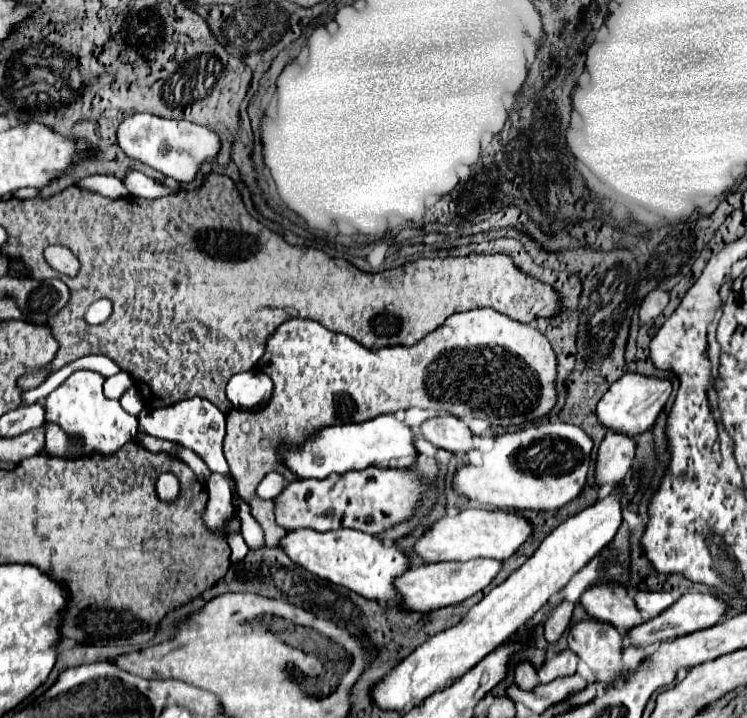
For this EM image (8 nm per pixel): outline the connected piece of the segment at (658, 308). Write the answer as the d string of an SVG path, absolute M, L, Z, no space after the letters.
M653 289L645 301L641 303L641 309L639 309L639 321L641 325L653 321L655 317L659 317L665 309L665 305L669 303L669 291L663 291L663 289Z

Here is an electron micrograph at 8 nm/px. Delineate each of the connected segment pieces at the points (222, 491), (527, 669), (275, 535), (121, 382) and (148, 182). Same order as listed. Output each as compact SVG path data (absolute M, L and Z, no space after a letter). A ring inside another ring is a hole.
M213 473L207 479L207 491L209 491L209 503L207 503L207 511L203 515L203 521L209 529L221 529L223 527L223 519L227 515L231 515L233 505L231 505L231 485L229 485L229 477L227 475L219 475Z
M519 663L515 667L515 683L519 685L519 689L535 689L539 679L537 679L537 671L531 667L531 663Z
M473 309L473 311L465 311L465 313L455 313L451 315L439 329L435 329L433 333L429 333L429 337L425 337L423 341L419 341L417 345L413 347L381 347L377 351L373 349L367 349L363 345L359 345L355 339L351 339L349 335L341 335L341 333L333 333L325 327L321 327L317 321L311 321L311 319L289 319L285 323L281 323L267 339L265 343L265 355L261 357L261 361L255 365L257 371L261 373L267 373L273 383L275 383L275 393L273 393L273 399L267 407L263 409L253 409L253 411L229 411L227 413L227 435L225 435L225 443L223 443L223 451L225 451L225 459L229 463L229 471L235 479L235 495L241 497L245 503L249 503L251 507L251 515L257 519L257 523L263 527L265 531L265 543L267 547L279 547L281 543L281 535L285 535L287 531L281 529L273 517L273 501L265 501L265 499L259 499L255 495L255 489L257 485L261 483L261 479L265 477L265 473L269 471L275 471L275 467L281 469L281 475L287 479L287 481L297 481L299 477L293 477L293 473L285 473L285 465L281 465L281 461L277 461L277 445L281 445L281 441L301 441L301 437L305 437L305 433L313 433L313 429L321 429L321 425L345 425L345 421L369 421L377 415L385 415L385 413L395 413L399 409L409 409L409 407L421 407L421 409L431 409L433 403L441 403L447 401L447 403L465 403L469 405L473 411L479 411L481 415L485 417L493 417L495 425L503 425L503 427L509 427L509 425L523 425L523 423L529 423L529 421L535 421L537 417L543 417L547 415L555 403L557 403L557 355L551 347L551 343L547 341L547 337L533 329L531 325L525 325L525 323L519 323L503 313L495 313L493 309ZM465 351L465 357L469 357L469 363L465 363L467 367L461 371L461 367L457 367L461 355Z
M119 371L117 375L105 379L105 395L107 395L109 399L121 399L121 395L123 395L129 387L133 387L133 385L135 385L135 383L133 383L131 375L129 375L127 371Z
M131 171L123 183L131 191L133 197L143 197L143 199L163 197L165 193L173 193L173 189L185 189L185 185L179 181L175 181L175 183L167 181L167 187L165 187L165 185L157 183L155 179L147 177L143 173L137 173L137 171Z

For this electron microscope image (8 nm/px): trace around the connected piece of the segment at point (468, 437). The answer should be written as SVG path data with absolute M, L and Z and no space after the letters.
M435 417L419 427L419 433L433 445L451 453L469 453L475 449L473 431L459 417Z

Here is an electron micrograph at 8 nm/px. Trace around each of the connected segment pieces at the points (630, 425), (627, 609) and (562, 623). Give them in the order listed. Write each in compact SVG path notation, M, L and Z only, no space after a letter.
M629 371L619 381L615 381L609 387L609 391L603 395L603 399L597 405L597 417L607 429L611 429L615 433L625 433L629 437L637 437L655 423L655 419L663 411L671 391L673 391L673 383L669 379Z
M595 585L583 593L581 603L589 615L625 633L645 623L641 611L633 601L633 593L619 585Z
M563 601L557 609L551 611L549 619L545 621L545 639L547 639L547 643L557 643L561 639L563 631L569 625L571 615L573 615L573 603L567 603L567 601Z

